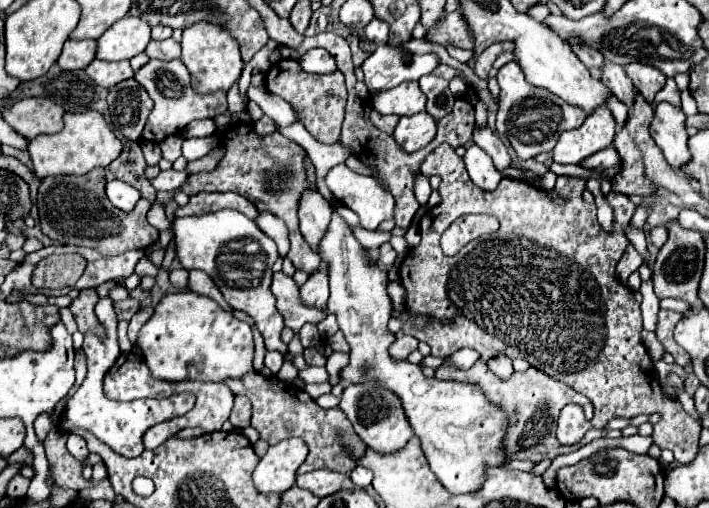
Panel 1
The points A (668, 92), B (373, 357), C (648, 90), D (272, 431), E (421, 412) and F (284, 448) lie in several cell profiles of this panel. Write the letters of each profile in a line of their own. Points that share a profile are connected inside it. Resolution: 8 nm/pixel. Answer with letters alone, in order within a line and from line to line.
A
B E
C
D
F

